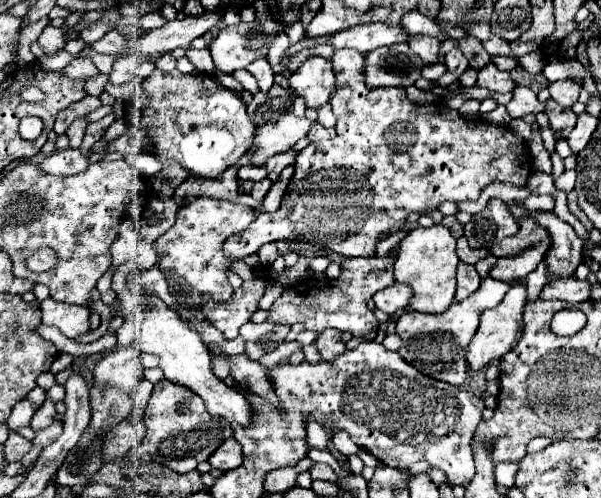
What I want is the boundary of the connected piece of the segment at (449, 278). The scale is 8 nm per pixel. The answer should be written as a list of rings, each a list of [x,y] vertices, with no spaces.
[[[433,224],[431,228],[413,228],[393,250],[393,276],[395,282],[407,284],[413,290],[411,308],[415,312],[445,312],[455,298],[455,270],[457,270],[457,240],[451,230],[443,224]]]

